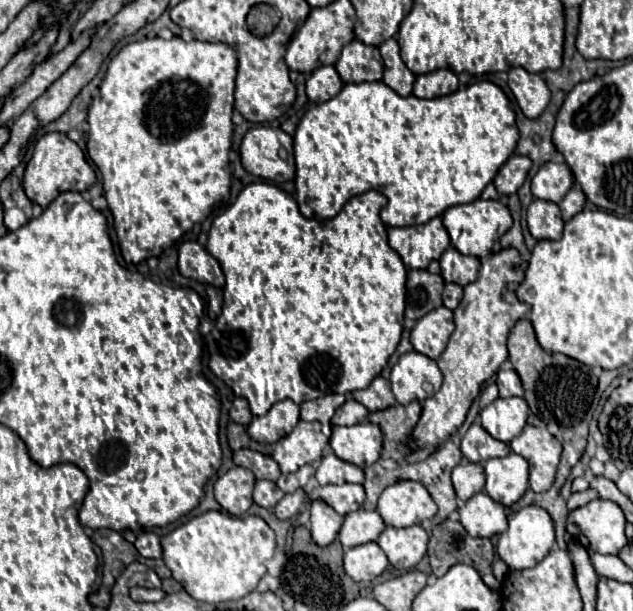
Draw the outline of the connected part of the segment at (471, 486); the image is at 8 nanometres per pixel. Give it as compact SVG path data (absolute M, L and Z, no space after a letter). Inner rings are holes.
M461 462L453 470L453 486L461 500L469 500L473 494L485 488L485 472L483 464L475 462Z

